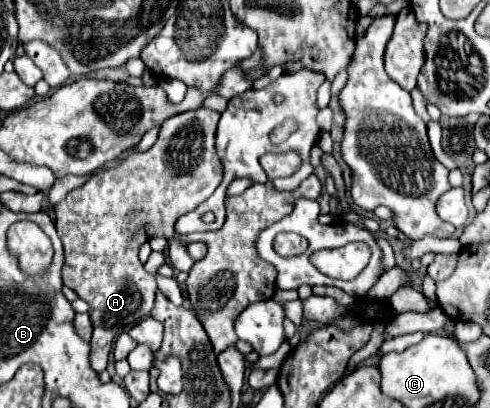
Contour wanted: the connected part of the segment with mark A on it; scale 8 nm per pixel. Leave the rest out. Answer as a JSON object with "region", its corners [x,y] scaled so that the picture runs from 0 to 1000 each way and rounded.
{"region":[[[420,262],[392,267],[339,292],[322,326],[322,346],[310,365],[286,380],[265,380],[245,409],[192,429],[176,453],[151,463],[147,473],[139,473],[131,493],[110,502],[114,561],[131,596],[131,699],[155,713],[159,728],[184,748],[184,782],[192,797],[184,836],[184,890],[196,904],[196,914],[216,904],[229,836],[253,811],[253,801],[273,797],[306,772],[310,694],[318,689],[282,640],[286,600],[310,581],[351,581],[359,542],[376,522],[392,517],[400,502],[420,493],[453,444],[457,404],[437,360],[445,292],[449,277]]]}

